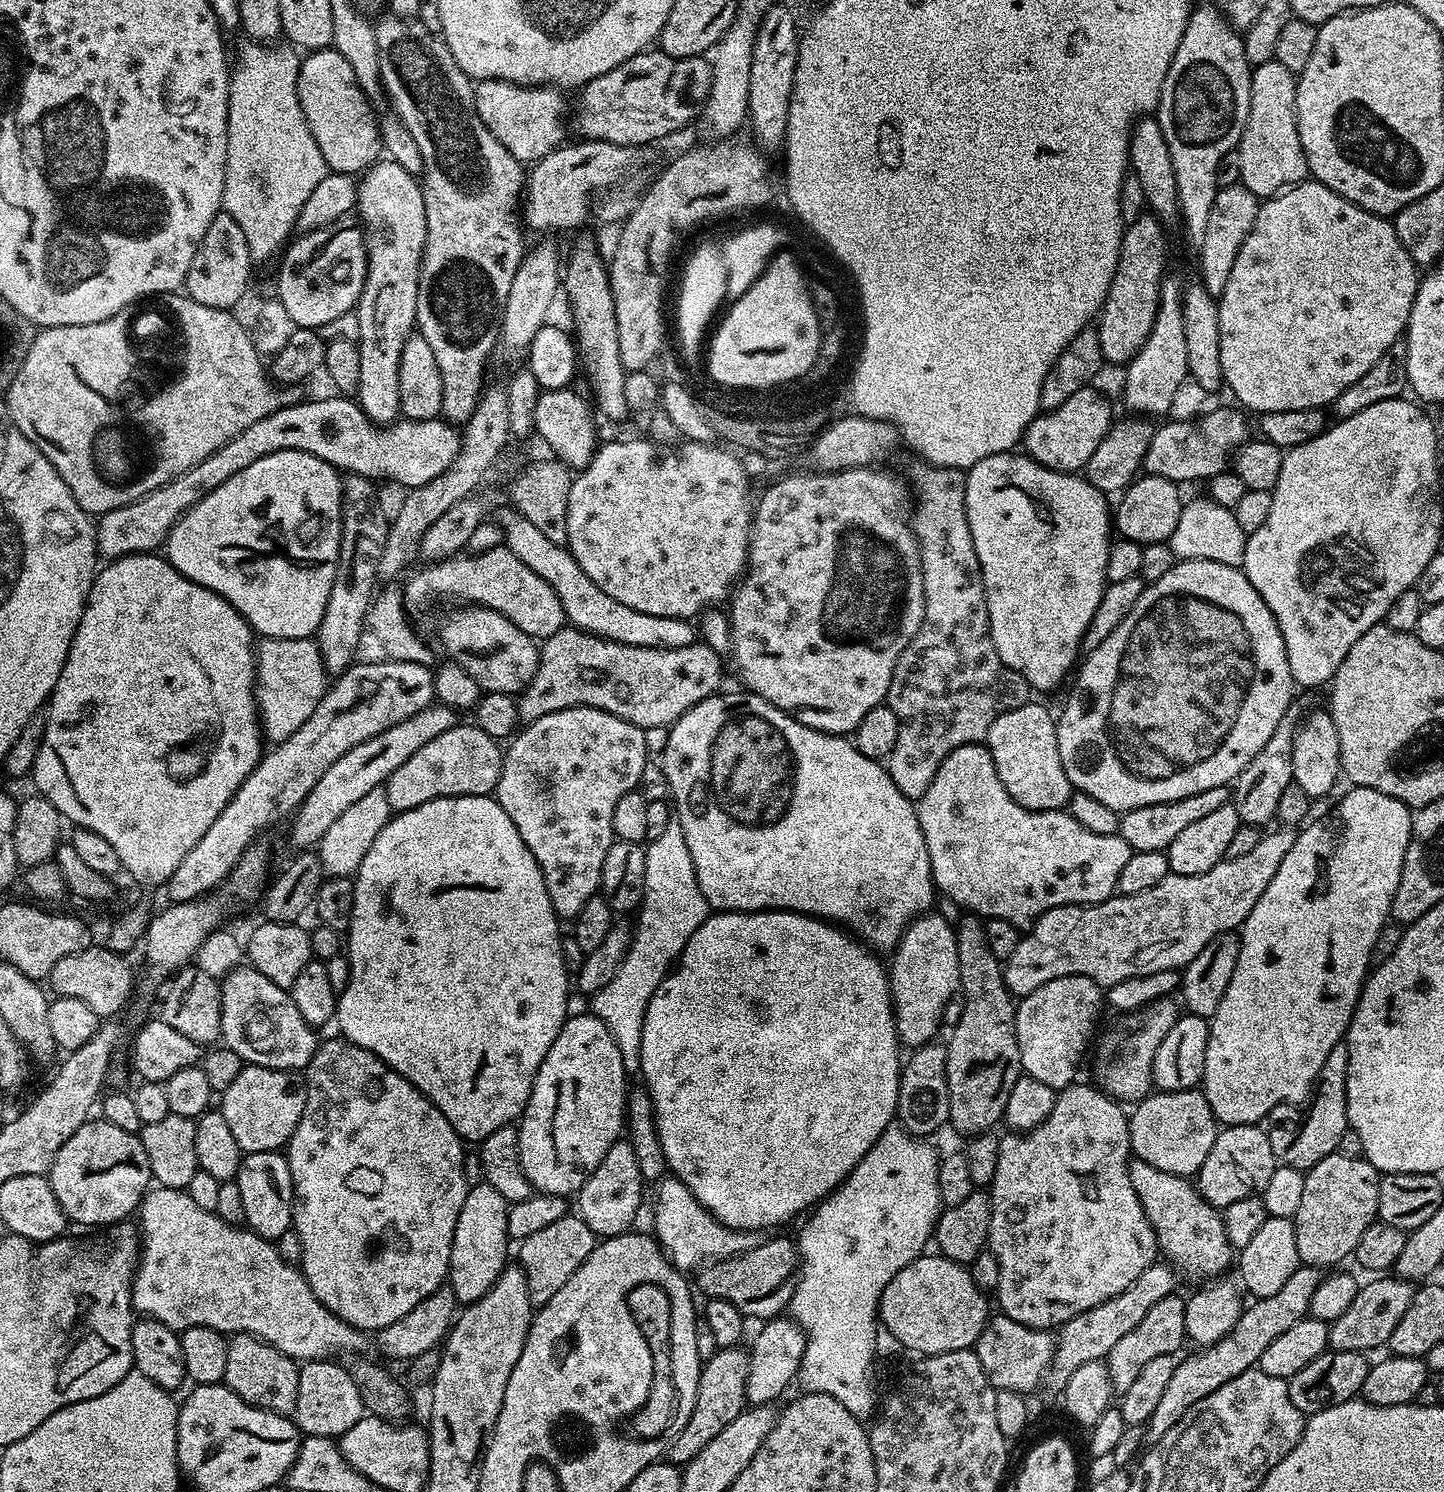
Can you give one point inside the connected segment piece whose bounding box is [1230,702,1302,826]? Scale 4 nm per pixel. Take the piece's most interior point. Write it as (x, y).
(1257, 789)

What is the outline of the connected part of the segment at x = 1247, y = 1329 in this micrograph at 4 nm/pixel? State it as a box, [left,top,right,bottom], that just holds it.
[1147,1266,1321,1444]

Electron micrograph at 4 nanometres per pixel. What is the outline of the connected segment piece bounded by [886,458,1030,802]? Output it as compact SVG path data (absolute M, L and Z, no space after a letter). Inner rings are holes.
M919 458L913 461L907 479L914 489L916 513L910 516L910 523L920 543L924 617L918 634L914 634L906 650L902 650L894 666L886 703L890 710L894 710L894 718L898 718L898 742L888 755L886 767L890 778L894 778L894 786L898 786L908 800L915 802L926 794L926 786L934 782L938 766L942 766L951 752L958 750L958 746L987 741L994 718L1006 714L1006 710L1018 710L1018 706L1029 703L1030 689L1026 678L1010 670L1010 666L998 658L998 650L994 650L984 579L978 554L974 554L974 538L970 538L970 522L966 522L965 473L959 468L939 468L937 464Z

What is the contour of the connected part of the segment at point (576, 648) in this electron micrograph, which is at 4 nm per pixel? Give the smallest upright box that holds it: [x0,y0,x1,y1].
[518,626,725,730]

